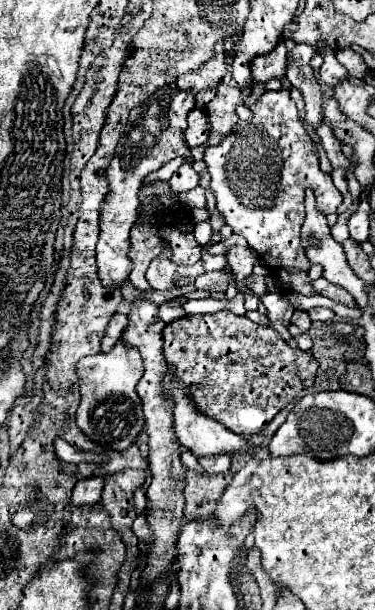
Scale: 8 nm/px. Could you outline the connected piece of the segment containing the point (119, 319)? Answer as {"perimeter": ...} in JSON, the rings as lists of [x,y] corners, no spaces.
{"perimeter":[[[119,312],[113,314],[113,318],[109,320],[109,326],[105,330],[105,338],[101,340],[101,350],[103,352],[107,352],[107,350],[111,350],[115,346],[115,342],[121,338],[125,326],[127,326],[127,316],[119,314]]]}

